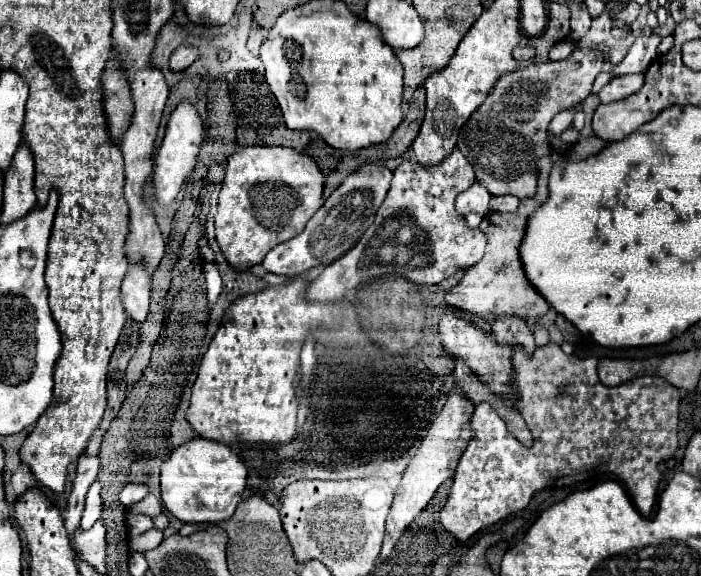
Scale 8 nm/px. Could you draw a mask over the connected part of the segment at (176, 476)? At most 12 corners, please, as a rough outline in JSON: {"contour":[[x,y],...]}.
{"contour":[[188,440],[160,466],[180,522],[228,520],[246,466],[226,444]]}

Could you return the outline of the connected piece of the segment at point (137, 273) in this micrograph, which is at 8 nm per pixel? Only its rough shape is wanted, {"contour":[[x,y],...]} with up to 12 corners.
{"contour":[[132,264],[122,282],[122,304],[132,320],[144,322],[150,272]]}

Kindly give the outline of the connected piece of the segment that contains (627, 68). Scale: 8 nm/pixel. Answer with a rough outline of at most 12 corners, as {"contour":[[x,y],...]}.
{"contour":[[658,34],[636,38],[610,74],[646,72],[660,44]]}

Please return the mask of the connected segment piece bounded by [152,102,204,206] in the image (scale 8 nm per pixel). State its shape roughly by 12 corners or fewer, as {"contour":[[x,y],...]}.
{"contour":[[190,102],[154,154],[156,200],[170,204],[196,166],[204,126]]}

